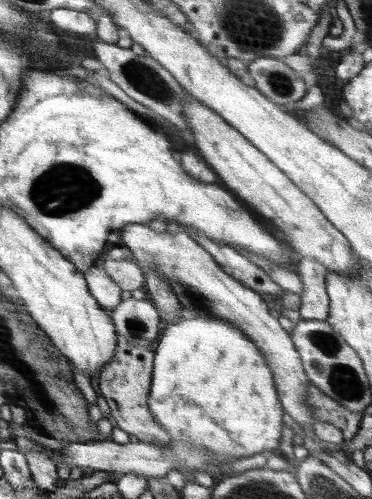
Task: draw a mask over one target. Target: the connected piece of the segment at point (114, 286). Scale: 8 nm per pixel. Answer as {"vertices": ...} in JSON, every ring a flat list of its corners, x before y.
{"vertices":[[102,262,91,267,87,273,87,279,90,291,103,307,114,310,122,304,124,289,110,276,106,268,102,266]]}

